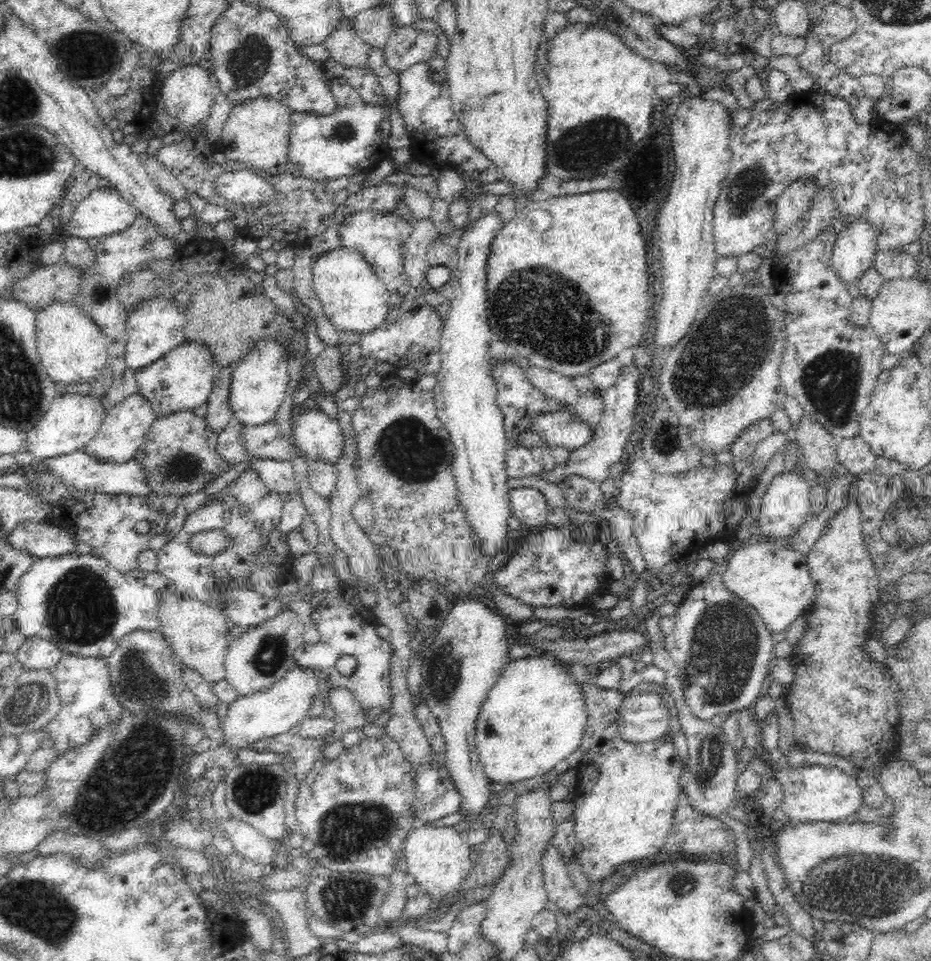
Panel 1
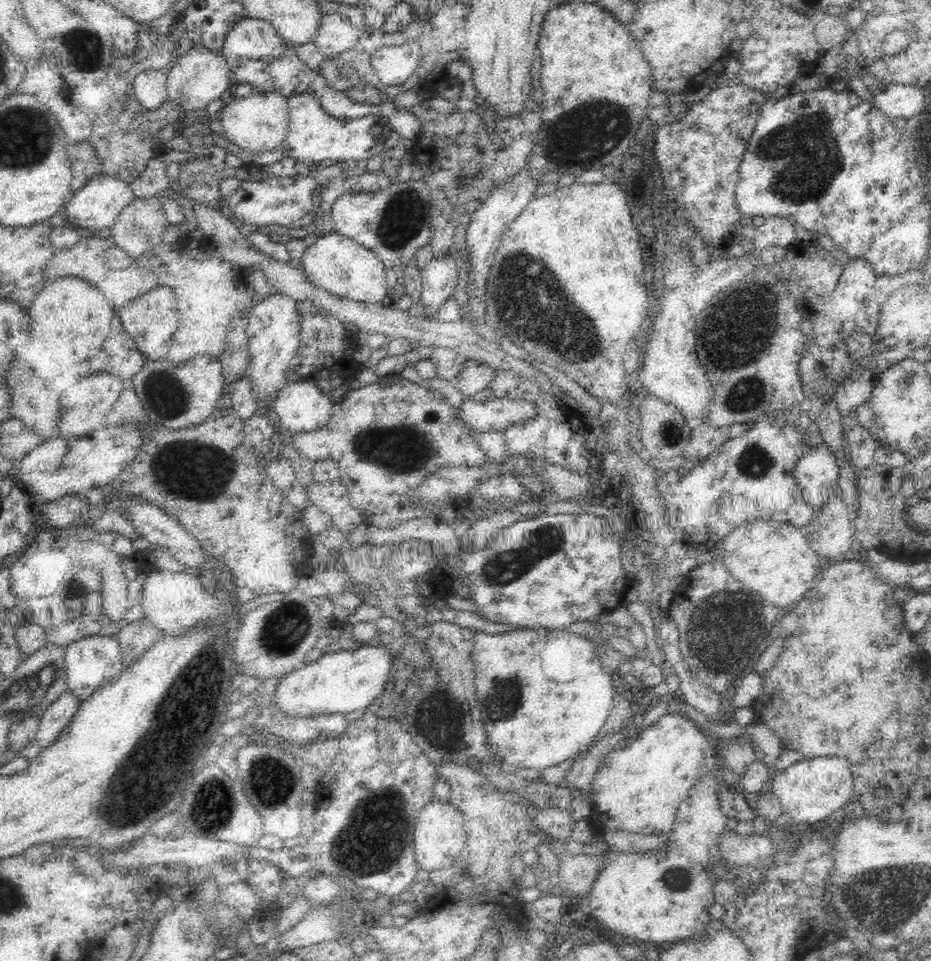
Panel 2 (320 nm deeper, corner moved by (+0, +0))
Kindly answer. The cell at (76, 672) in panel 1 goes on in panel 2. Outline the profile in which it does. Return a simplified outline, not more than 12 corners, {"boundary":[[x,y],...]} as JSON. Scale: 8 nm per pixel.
{"boundary":[[117,636],[66,646],[66,685],[80,702],[122,670]]}

